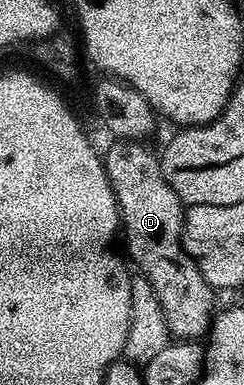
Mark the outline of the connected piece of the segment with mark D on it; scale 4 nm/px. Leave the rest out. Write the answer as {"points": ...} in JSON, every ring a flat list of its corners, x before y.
{"points":[[114,140,111,143,104,150,106,175,118,201,124,234,126,230,129,261,134,261,138,265,137,273,152,284,154,298,160,300,171,335,178,340,201,339,214,320,216,291,204,280,200,268,182,246,187,207,172,184,168,184,159,155,155,151,153,154,145,141]]}

